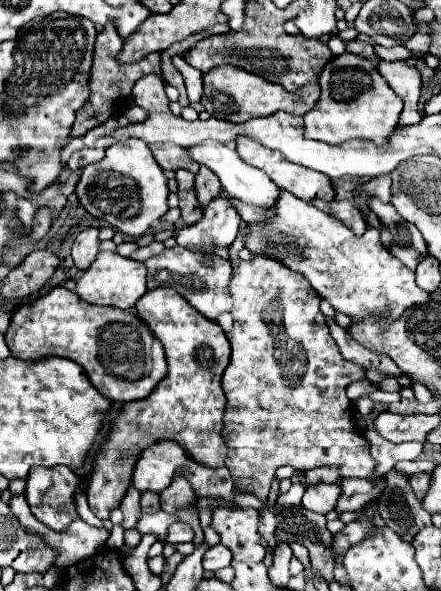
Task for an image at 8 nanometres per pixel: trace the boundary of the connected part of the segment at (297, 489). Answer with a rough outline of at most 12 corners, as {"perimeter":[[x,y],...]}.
{"perimeter":[[304,484],[292,488],[276,500],[276,508],[282,504],[298,506],[306,492]]}

